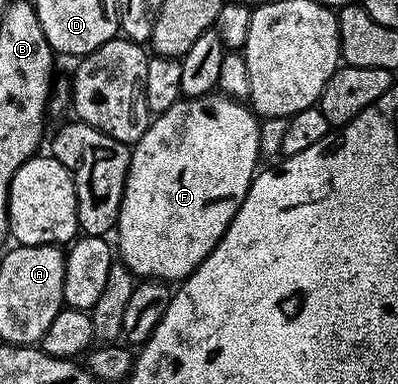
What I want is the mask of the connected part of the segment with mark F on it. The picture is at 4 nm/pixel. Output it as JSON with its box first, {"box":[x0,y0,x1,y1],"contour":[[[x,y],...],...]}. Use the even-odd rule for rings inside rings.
{"box":[114,94,261,282],"contour":[[[223,94],[181,98],[176,101],[174,106],[170,106],[170,110],[166,110],[164,113],[157,115],[149,123],[146,134],[142,134],[142,138],[132,148],[128,177],[124,183],[124,197],[120,203],[120,217],[116,219],[114,229],[114,236],[120,239],[120,248],[118,244],[119,259],[127,265],[133,276],[137,278],[151,278],[161,282],[173,282],[172,280],[183,282],[211,254],[214,246],[223,238],[224,231],[230,226],[234,214],[242,206],[242,202],[252,185],[252,177],[258,171],[256,160],[259,161],[261,159],[259,150],[260,125],[261,121],[247,103]]]}

